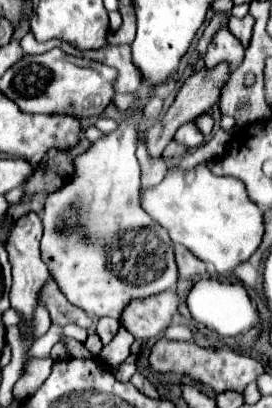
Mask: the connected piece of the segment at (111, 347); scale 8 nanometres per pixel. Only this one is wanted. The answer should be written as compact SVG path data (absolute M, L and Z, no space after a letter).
M119 328L119 334L112 339L111 344L103 346L99 358L101 358L103 362L107 362L109 366L117 368L117 366L123 364L125 358L129 356L129 346L133 344L133 340L135 340L135 338L133 338L131 334L127 334L127 330Z

